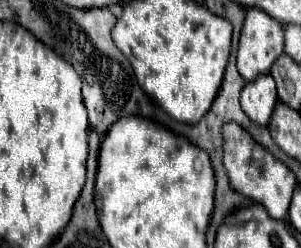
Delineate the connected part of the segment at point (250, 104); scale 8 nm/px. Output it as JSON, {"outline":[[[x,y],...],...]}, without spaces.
{"outline":[[[271,74],[257,76],[253,82],[247,82],[241,90],[241,108],[257,124],[269,122],[275,102],[277,90]]]}

